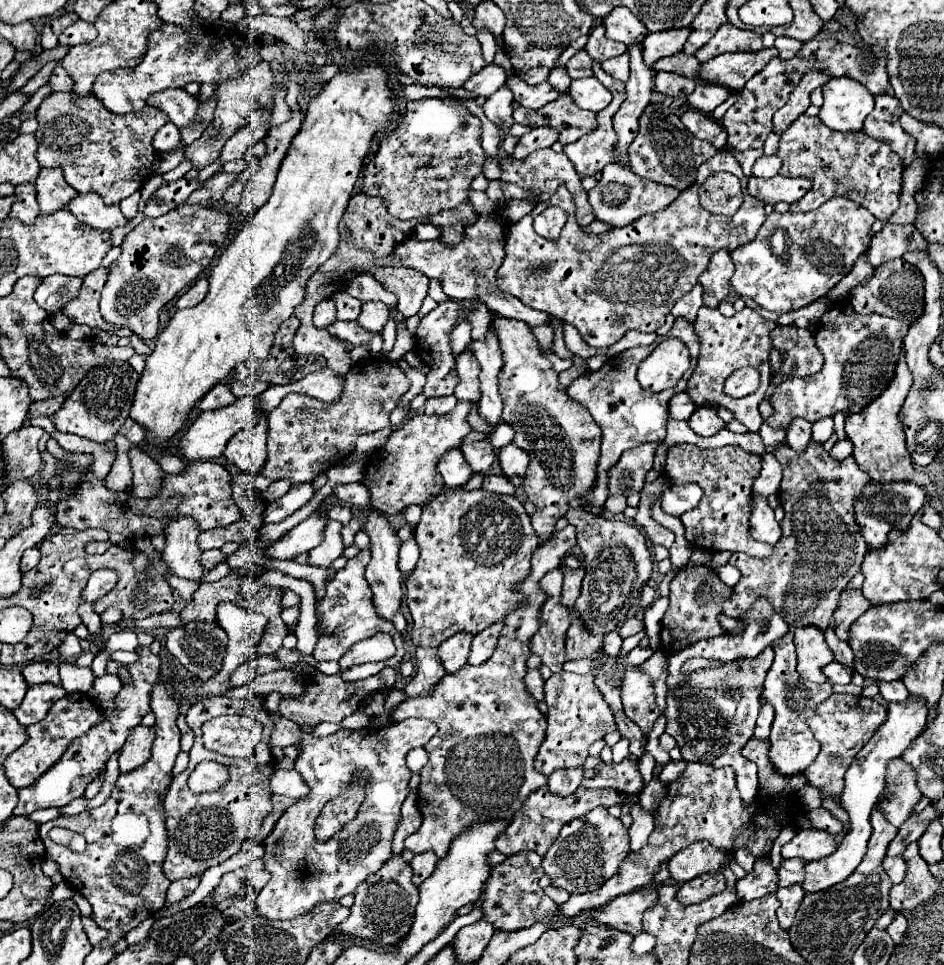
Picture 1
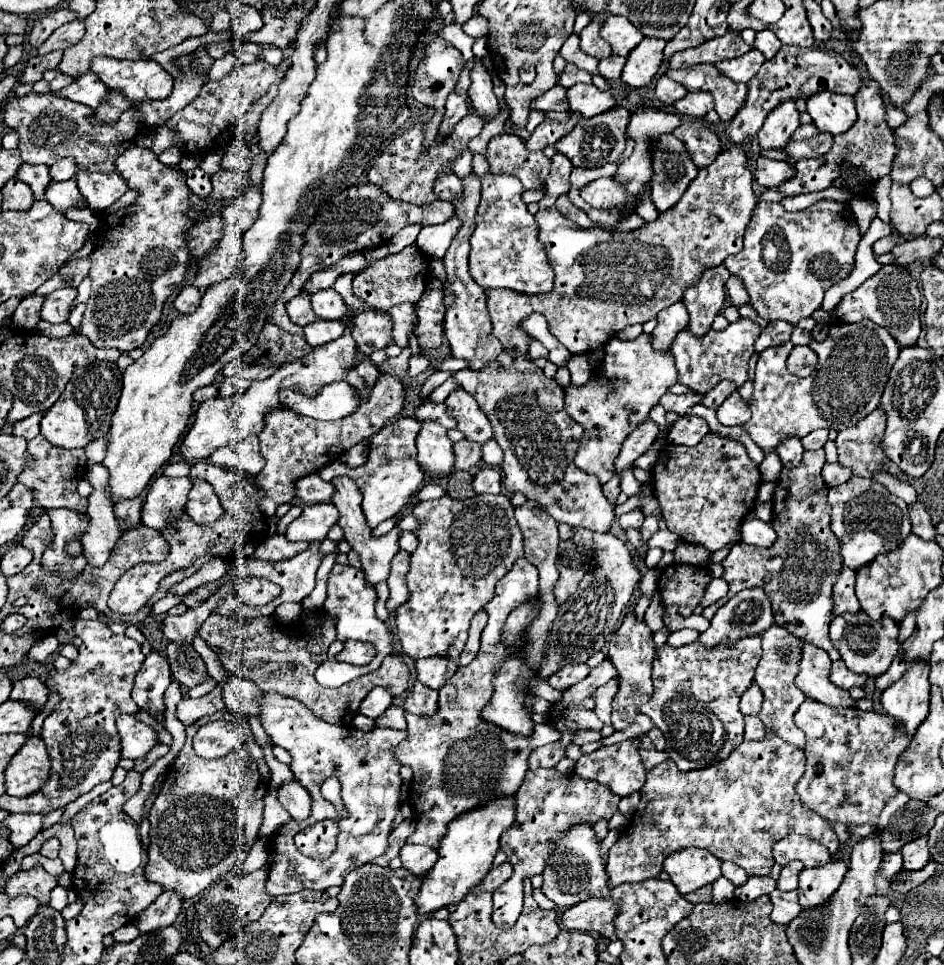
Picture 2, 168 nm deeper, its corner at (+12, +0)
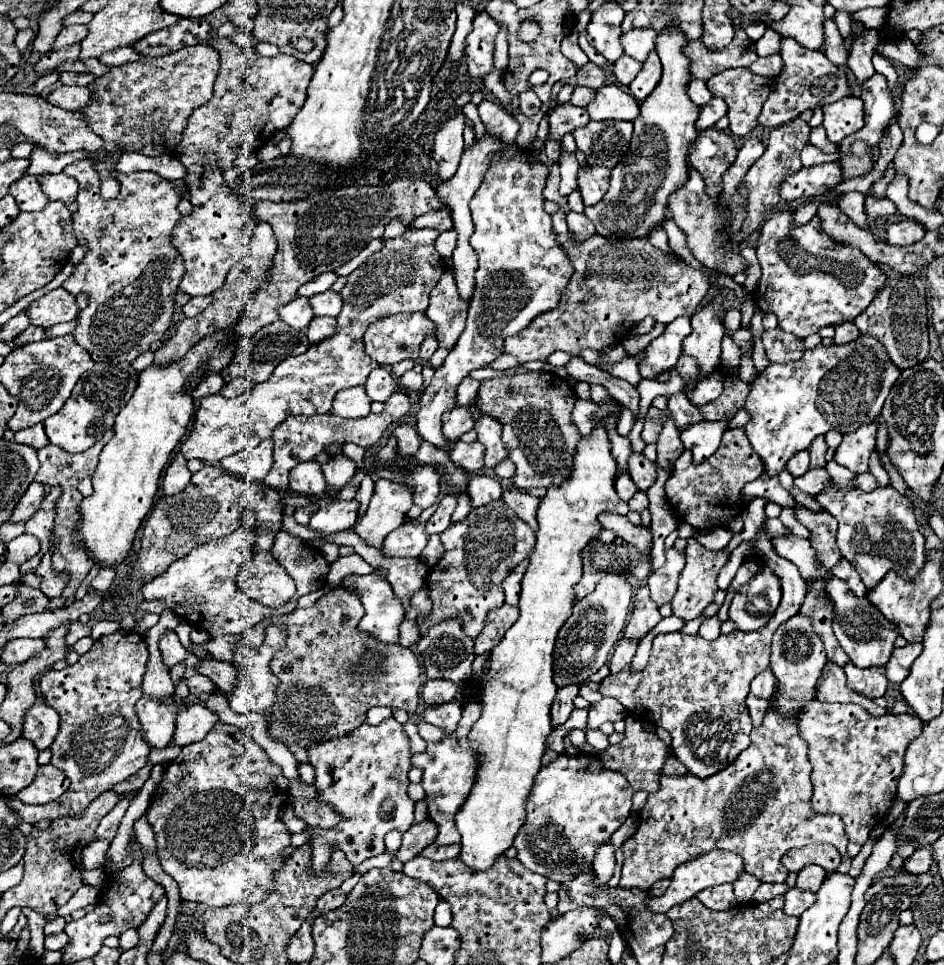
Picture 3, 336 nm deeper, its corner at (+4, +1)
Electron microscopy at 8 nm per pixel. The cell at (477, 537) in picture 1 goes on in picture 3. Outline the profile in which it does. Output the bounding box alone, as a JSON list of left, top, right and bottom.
[416,499,536,639]

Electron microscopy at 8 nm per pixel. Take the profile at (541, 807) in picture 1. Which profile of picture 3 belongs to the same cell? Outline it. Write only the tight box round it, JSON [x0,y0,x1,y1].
[514,755,632,881]

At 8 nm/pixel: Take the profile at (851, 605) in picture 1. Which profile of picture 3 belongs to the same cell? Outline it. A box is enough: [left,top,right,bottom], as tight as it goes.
[832,559,866,599]

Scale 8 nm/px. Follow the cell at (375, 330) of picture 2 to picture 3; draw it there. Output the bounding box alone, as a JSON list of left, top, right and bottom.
[364,313,434,365]

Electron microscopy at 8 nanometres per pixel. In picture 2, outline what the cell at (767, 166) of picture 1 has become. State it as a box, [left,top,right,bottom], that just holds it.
[756,156,796,188]

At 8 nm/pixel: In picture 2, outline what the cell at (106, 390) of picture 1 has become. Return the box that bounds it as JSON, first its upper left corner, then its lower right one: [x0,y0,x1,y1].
[42,362,122,448]

